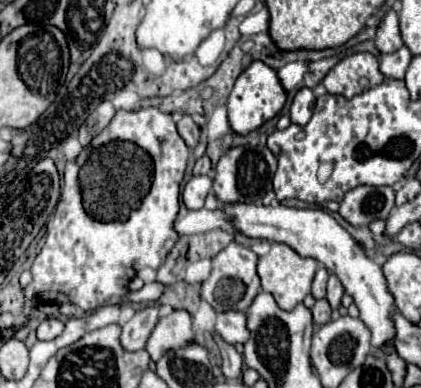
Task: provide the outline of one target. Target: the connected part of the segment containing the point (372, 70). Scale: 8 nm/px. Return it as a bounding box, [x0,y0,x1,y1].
[322,52,384,98]

